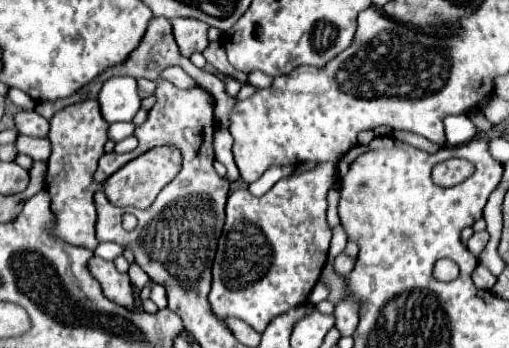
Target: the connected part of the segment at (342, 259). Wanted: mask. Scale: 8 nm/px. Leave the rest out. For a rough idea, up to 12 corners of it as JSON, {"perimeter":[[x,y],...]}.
{"perimeter":[[346,252],[336,256],[334,268],[338,274],[348,274],[354,258]]}

